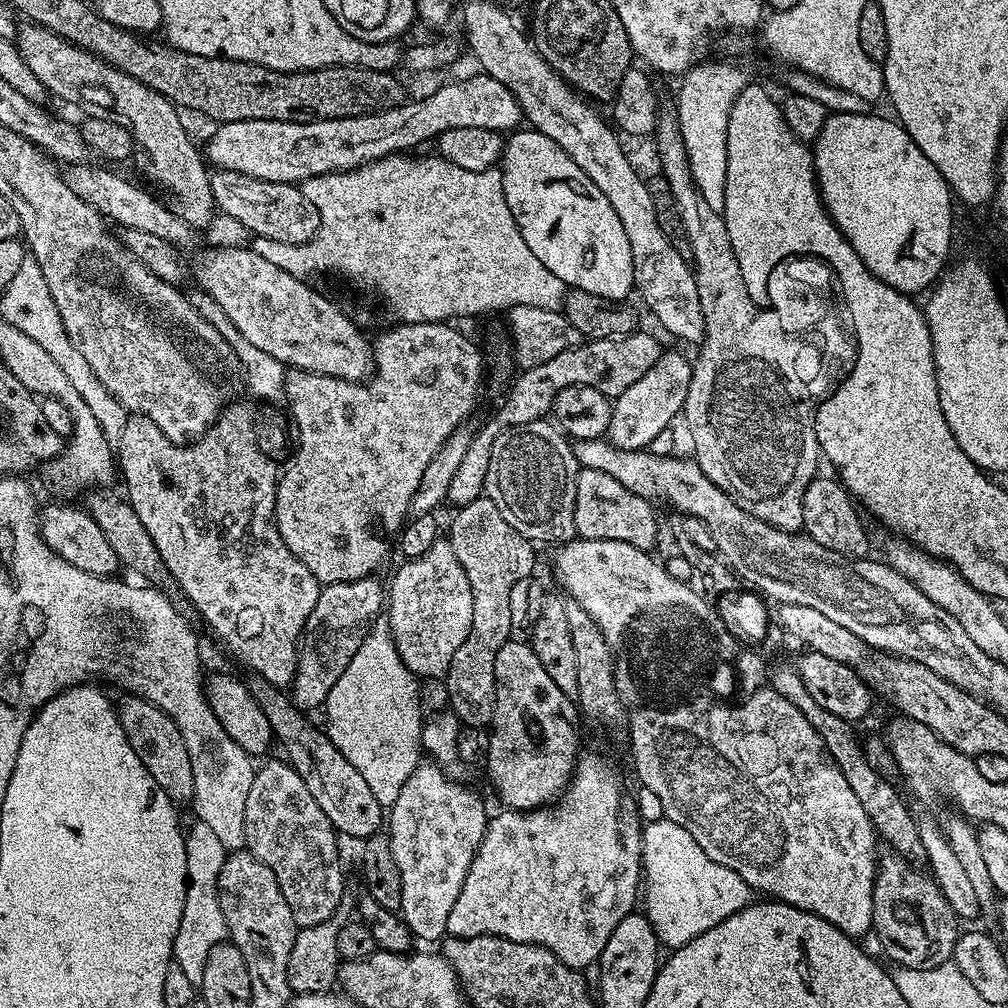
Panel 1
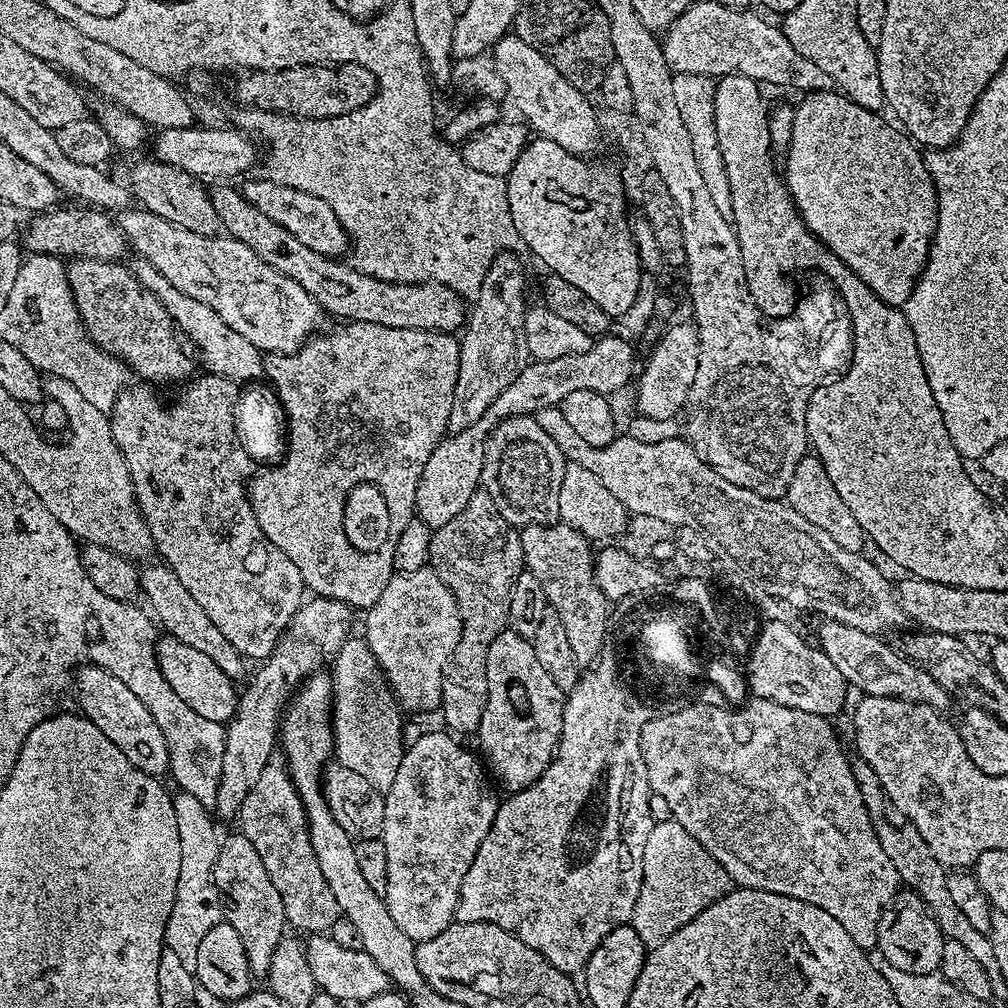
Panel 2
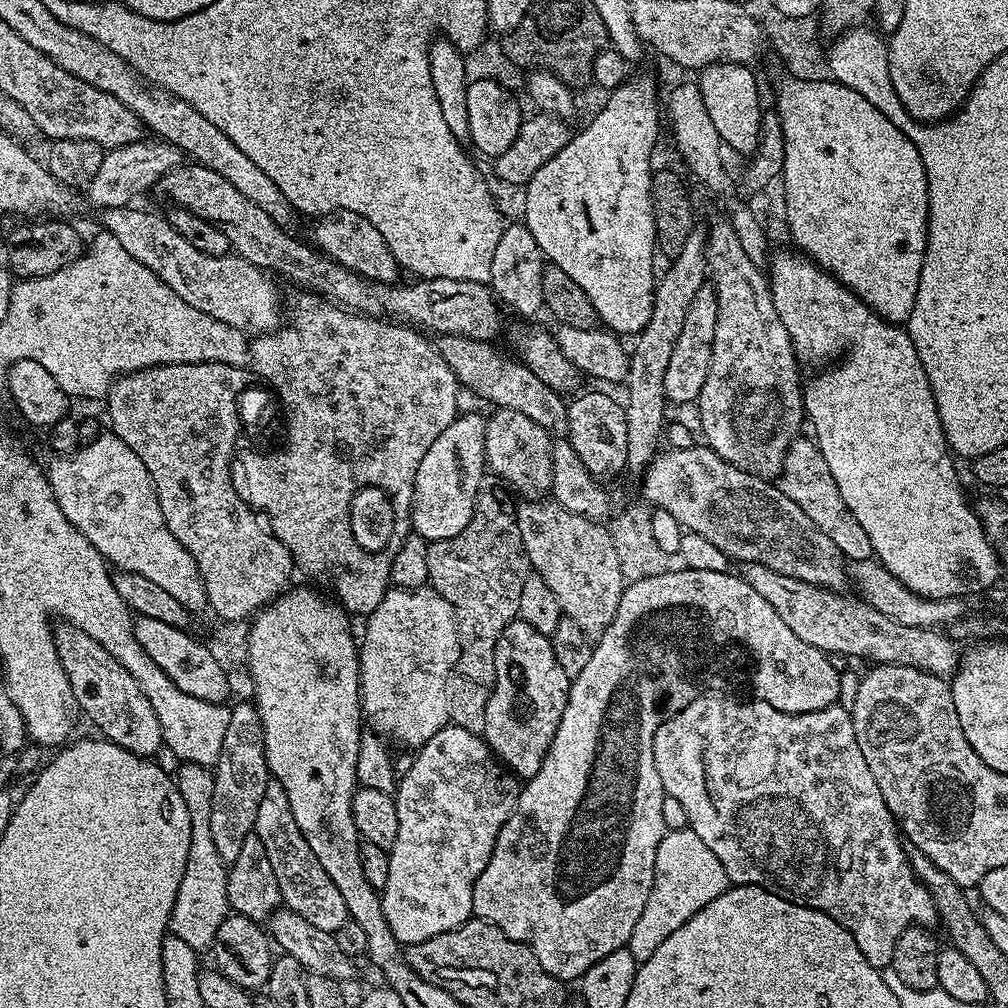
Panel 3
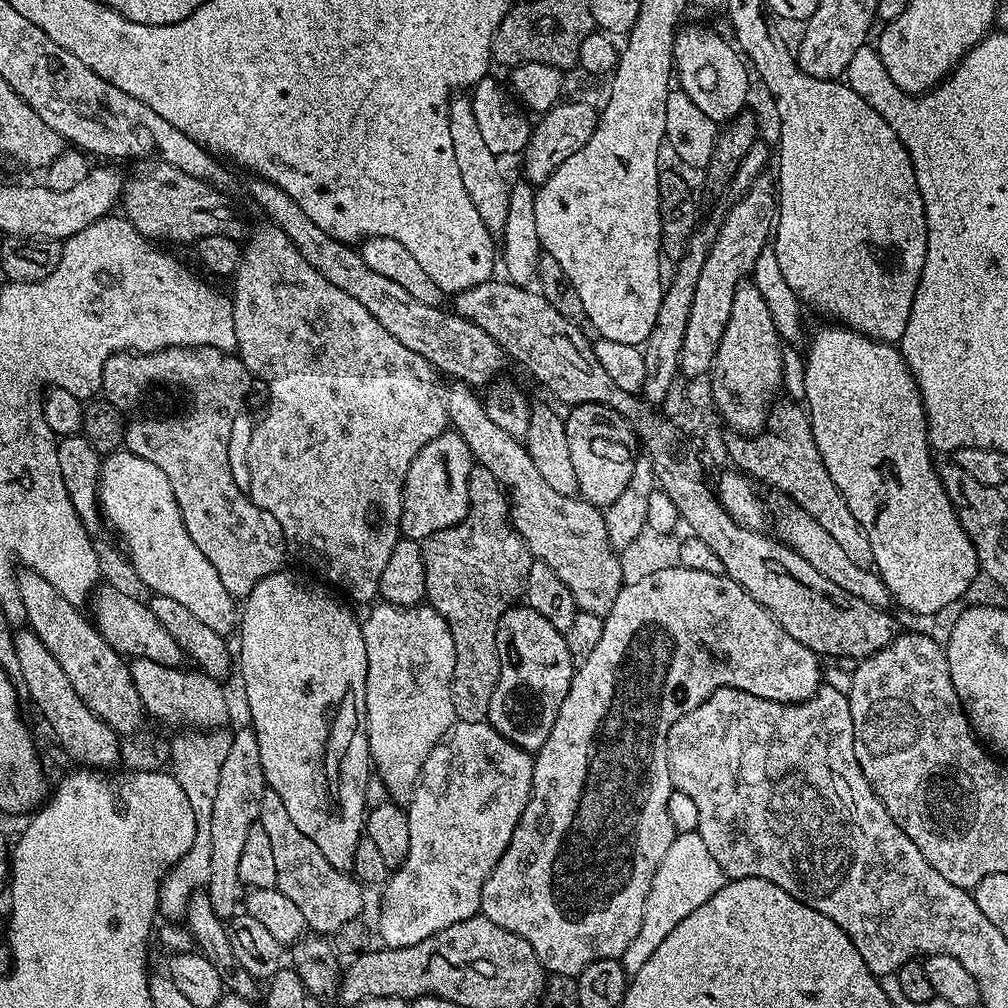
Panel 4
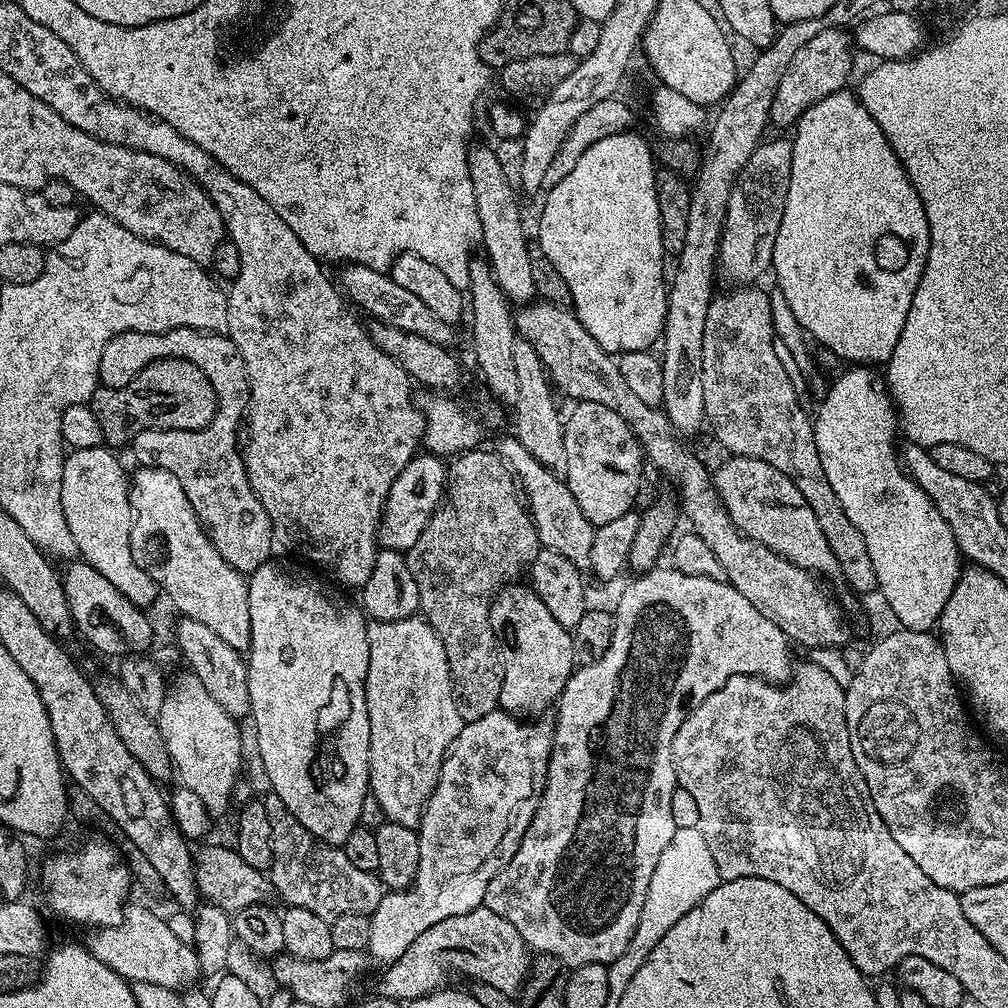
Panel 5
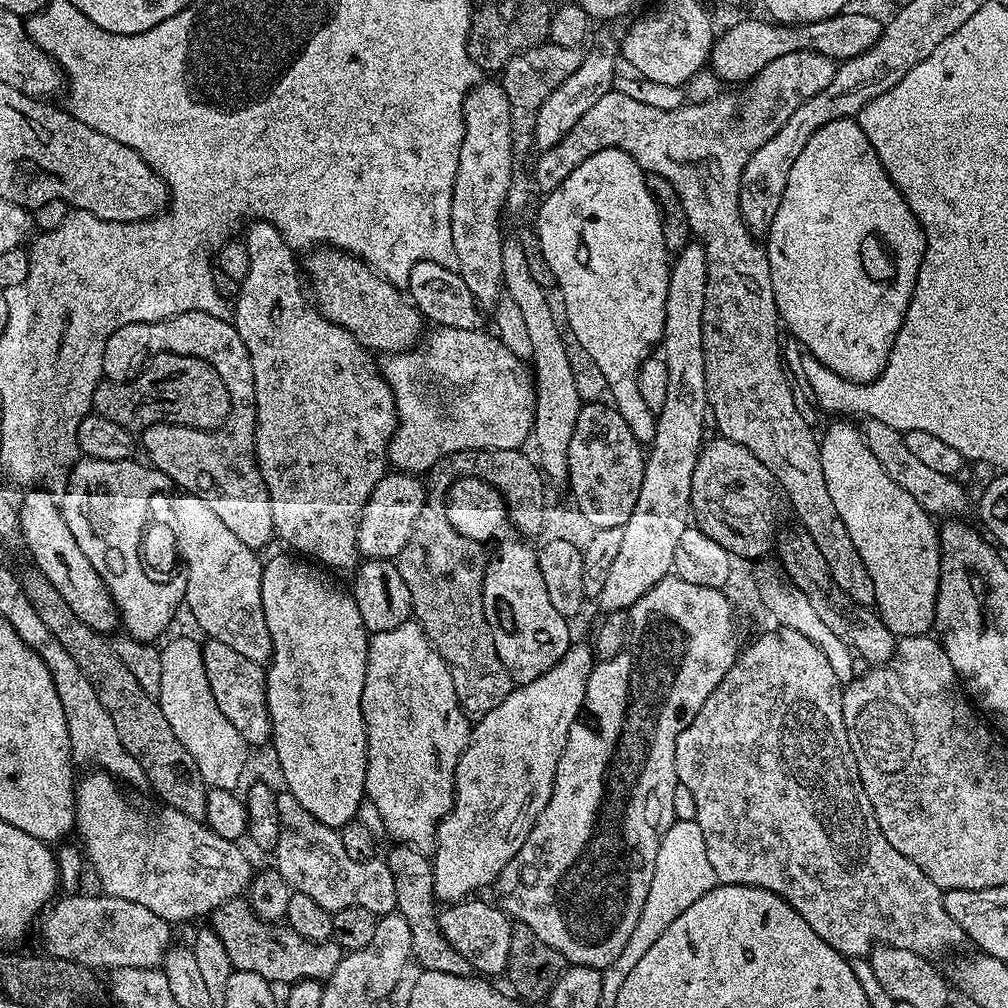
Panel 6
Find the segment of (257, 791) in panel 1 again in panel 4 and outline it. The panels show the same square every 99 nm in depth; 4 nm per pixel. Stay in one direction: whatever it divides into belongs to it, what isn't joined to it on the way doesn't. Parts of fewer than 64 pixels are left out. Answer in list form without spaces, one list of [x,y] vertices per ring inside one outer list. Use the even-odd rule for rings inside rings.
[[[272,788],[264,789],[258,823],[270,838],[274,854],[276,887],[282,894],[286,894],[286,898],[290,898],[290,902],[294,902],[294,906],[298,906],[298,910],[302,910],[304,923],[313,933],[334,933],[338,926],[361,915],[365,889],[360,881],[326,862],[322,850],[318,850],[318,846],[314,846],[314,842],[306,838],[306,834],[302,834],[302,830],[298,830],[294,822],[290,822],[290,814],[286,814],[282,798],[278,798],[278,794],[274,794]]]

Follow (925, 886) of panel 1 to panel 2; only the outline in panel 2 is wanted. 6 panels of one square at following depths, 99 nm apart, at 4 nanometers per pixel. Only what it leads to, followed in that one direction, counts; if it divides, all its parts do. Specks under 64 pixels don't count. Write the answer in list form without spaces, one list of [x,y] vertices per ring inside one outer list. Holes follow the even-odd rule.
[[[915,894],[908,897],[909,900],[902,901],[903,899],[901,899],[891,910],[885,911],[878,928],[876,948],[879,955],[884,956],[895,969],[914,975],[937,974],[940,972],[942,950],[946,943],[944,935],[934,918],[934,914],[919,897]]]

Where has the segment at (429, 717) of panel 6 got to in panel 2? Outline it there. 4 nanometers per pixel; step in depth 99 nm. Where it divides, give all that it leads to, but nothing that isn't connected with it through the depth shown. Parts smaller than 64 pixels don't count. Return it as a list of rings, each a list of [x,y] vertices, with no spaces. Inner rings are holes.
[[[431,566],[413,572],[396,572],[390,578],[386,590],[382,590],[378,602],[367,609],[365,616],[368,616],[364,620],[364,632],[368,635],[366,646],[371,649],[399,703],[405,709],[413,708],[416,712],[439,709],[440,699],[446,691],[444,671],[449,671],[450,661],[456,653],[464,629],[464,619],[460,616],[460,603],[455,593],[446,586],[446,582],[442,582],[442,578]]]

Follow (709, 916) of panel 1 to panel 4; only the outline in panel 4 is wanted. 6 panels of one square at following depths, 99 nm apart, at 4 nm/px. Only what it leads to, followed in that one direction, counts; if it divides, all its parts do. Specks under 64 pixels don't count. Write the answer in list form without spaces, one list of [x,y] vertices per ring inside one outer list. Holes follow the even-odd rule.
[[[700,833],[677,834],[650,882],[650,894],[646,894],[646,910],[642,910],[642,926],[638,926],[634,942],[630,942],[623,956],[619,957],[625,972],[631,974],[642,970],[642,966],[646,966],[646,958],[650,958],[658,946],[662,946],[662,938],[666,938],[666,934],[670,934],[670,930],[674,930],[674,926],[686,918],[686,914],[694,914],[702,902],[714,898],[714,894],[718,894],[725,883],[724,871],[718,862],[714,862],[714,854],[706,850],[706,842],[702,842]]]

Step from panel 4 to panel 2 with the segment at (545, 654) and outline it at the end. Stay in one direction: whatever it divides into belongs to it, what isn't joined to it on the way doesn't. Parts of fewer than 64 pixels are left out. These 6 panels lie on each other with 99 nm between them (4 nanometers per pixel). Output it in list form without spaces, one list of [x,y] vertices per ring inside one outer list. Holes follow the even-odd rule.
[[[511,630],[502,631],[498,638],[494,638],[490,654],[486,658],[486,674],[488,705],[482,714],[478,733],[480,744],[484,747],[482,756],[491,775],[497,781],[500,779],[508,787],[509,793],[520,792],[538,782],[546,766],[550,766],[550,762],[556,757],[556,747],[560,742],[563,728],[566,693],[560,689],[558,682],[554,682],[554,678],[550,678],[550,674],[546,674],[542,662],[538,660],[535,643],[529,637],[520,636]]]

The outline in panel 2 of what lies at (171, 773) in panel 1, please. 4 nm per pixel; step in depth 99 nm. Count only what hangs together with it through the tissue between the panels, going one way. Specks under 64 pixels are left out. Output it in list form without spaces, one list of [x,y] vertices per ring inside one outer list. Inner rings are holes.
[[[85,663],[75,673],[74,688],[77,693],[80,691],[83,715],[95,720],[109,738],[116,741],[135,768],[157,778],[163,777],[163,772],[165,775],[171,769],[172,751],[168,748],[164,728],[152,709],[142,702],[142,698],[138,698],[138,694],[134,694],[134,690],[130,690],[130,686],[126,686],[126,682],[122,682],[122,678],[96,664]]]

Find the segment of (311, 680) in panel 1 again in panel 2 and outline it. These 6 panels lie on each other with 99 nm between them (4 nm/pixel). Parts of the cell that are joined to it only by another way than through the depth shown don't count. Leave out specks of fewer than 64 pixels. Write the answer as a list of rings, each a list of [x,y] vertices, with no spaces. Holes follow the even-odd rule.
[[[316,596],[300,605],[298,614],[287,632],[281,636],[272,655],[257,667],[260,669],[248,689],[239,693],[240,706],[226,725],[228,741],[224,755],[224,774],[216,795],[217,809],[236,813],[243,809],[244,800],[258,782],[262,770],[266,770],[273,759],[272,751],[275,748],[277,751],[278,737],[282,732],[282,713],[294,689],[309,676],[319,673],[323,664],[331,665],[335,661],[342,646],[349,643],[348,631],[352,628],[352,616],[354,609],[346,602],[325,596]]]

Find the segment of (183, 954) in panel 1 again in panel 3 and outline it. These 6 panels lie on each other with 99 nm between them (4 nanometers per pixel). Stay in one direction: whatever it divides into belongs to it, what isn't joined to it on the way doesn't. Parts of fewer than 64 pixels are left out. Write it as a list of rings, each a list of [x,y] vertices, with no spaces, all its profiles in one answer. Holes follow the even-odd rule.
[[[181,763],[179,767],[180,769],[174,772],[174,779],[176,788],[182,794],[182,802],[186,802],[186,810],[190,814],[190,854],[186,854],[186,870],[182,874],[178,894],[174,898],[168,927],[171,935],[182,938],[182,942],[188,943],[192,948],[211,949],[218,934],[218,926],[222,926],[224,919],[230,915],[228,869],[210,834],[214,772],[212,768],[203,768],[200,764]]]

